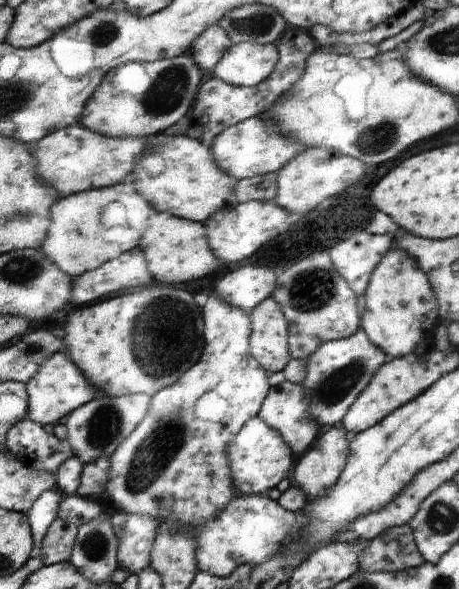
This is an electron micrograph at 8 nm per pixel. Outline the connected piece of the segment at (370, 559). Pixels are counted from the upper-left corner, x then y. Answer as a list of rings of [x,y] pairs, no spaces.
[[[406,524],[370,540],[362,553],[360,567],[362,571],[398,572],[420,567],[425,562],[413,530]]]

